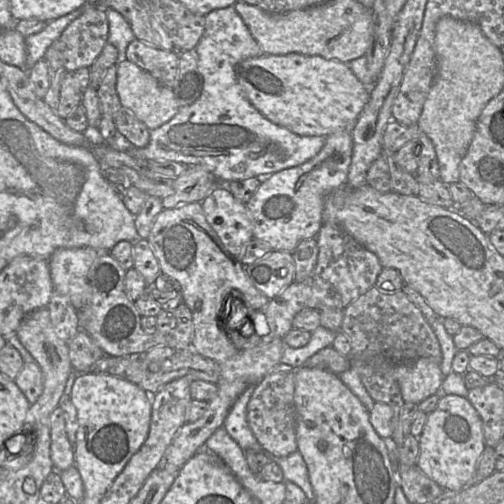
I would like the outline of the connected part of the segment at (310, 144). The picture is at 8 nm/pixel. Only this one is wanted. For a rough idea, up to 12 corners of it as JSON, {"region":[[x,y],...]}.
{"region":[[234,6],[205,15],[191,105],[150,130],[144,161],[223,184],[299,166],[325,137],[274,124],[244,95],[264,53]]}

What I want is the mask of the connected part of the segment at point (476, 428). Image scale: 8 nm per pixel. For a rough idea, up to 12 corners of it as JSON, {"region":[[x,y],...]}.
{"region":[[443,395],[419,437],[417,467],[459,492],[485,448],[482,420]]}

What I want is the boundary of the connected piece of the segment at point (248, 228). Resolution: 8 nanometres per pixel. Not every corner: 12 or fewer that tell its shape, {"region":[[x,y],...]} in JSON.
{"region":[[226,186],[201,202],[206,220],[240,261],[253,237],[246,204]]}

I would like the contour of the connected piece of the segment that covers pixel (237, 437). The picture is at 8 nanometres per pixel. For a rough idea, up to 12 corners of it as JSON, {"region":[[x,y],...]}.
{"region":[[248,387],[231,407],[223,427],[244,450],[266,452],[247,421]]}

